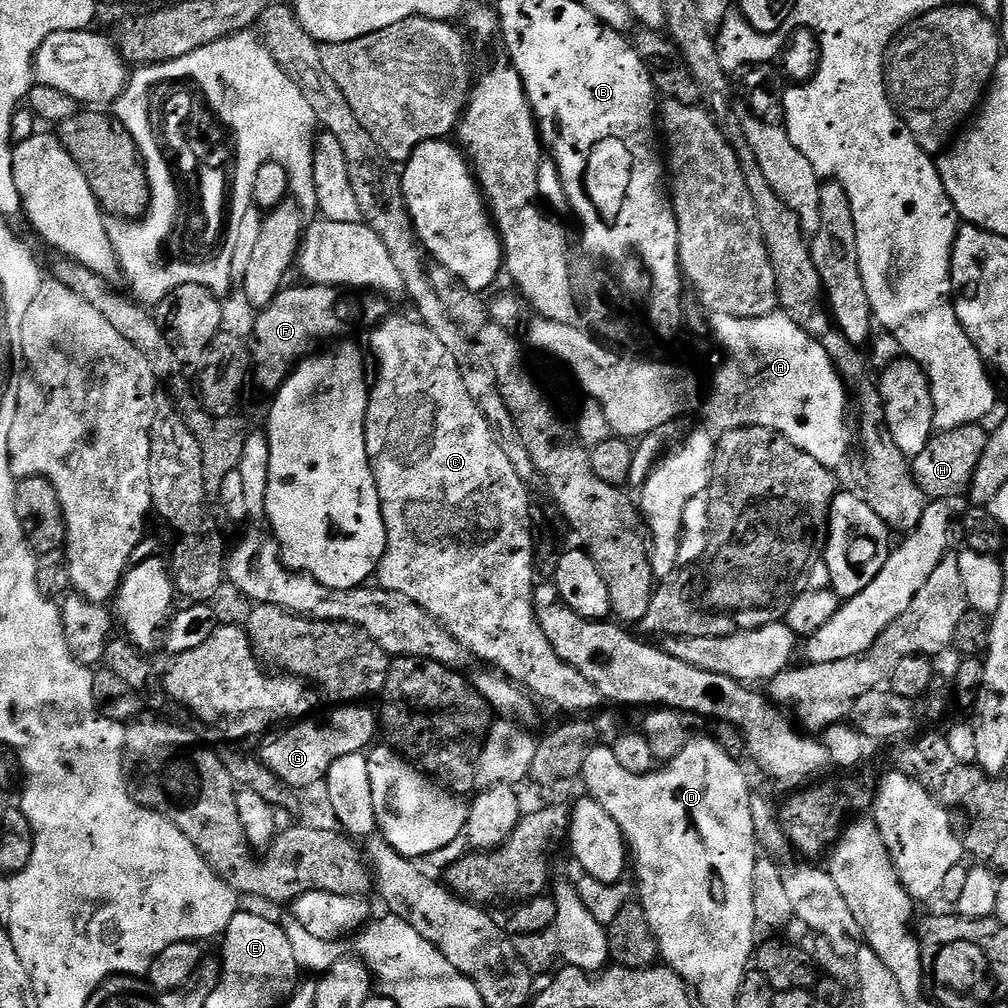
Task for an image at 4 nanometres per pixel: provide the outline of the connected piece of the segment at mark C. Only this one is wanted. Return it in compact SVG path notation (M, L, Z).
M389 315L387 320L377 324L371 329L368 344L372 347L372 356L380 367L380 373L370 388L368 398L368 418L364 421L364 433L366 434L366 450L368 459L372 461L372 473L378 486L380 495L379 503L382 506L384 525L386 526L386 550L380 559L378 569L381 578L381 588L406 594L414 603L421 604L444 628L452 634L455 640L464 645L473 657L485 660L485 665L499 670L508 680L523 686L533 697L541 700L553 700L564 712L572 712L573 717L580 718L585 714L592 714L601 707L602 697L598 689L574 666L562 662L558 654L550 646L546 634L542 632L542 626L536 620L536 607L532 601L534 581L538 573L534 567L534 532L532 528L532 512L528 509L528 492L524 480L518 478L518 470L506 458L506 450L502 450L500 439L492 427L491 422L482 414L480 407L470 398L470 390L466 390L466 382L462 382L462 374L458 370L458 362L454 362L454 354L446 350L446 346L419 319L407 320L404 316Z

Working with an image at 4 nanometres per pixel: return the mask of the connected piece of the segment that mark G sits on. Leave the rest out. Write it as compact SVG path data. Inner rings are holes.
M348 702L333 707L336 708L333 712L328 712L317 720L305 718L277 731L267 741L269 744L264 749L259 749L260 761L274 770L274 774L278 774L286 786L297 790L312 788L319 780L320 783L327 781L330 766L334 766L338 758L346 758L346 754L367 753L377 743L376 735L381 735L382 725L377 709L367 708L368 706L364 702Z

